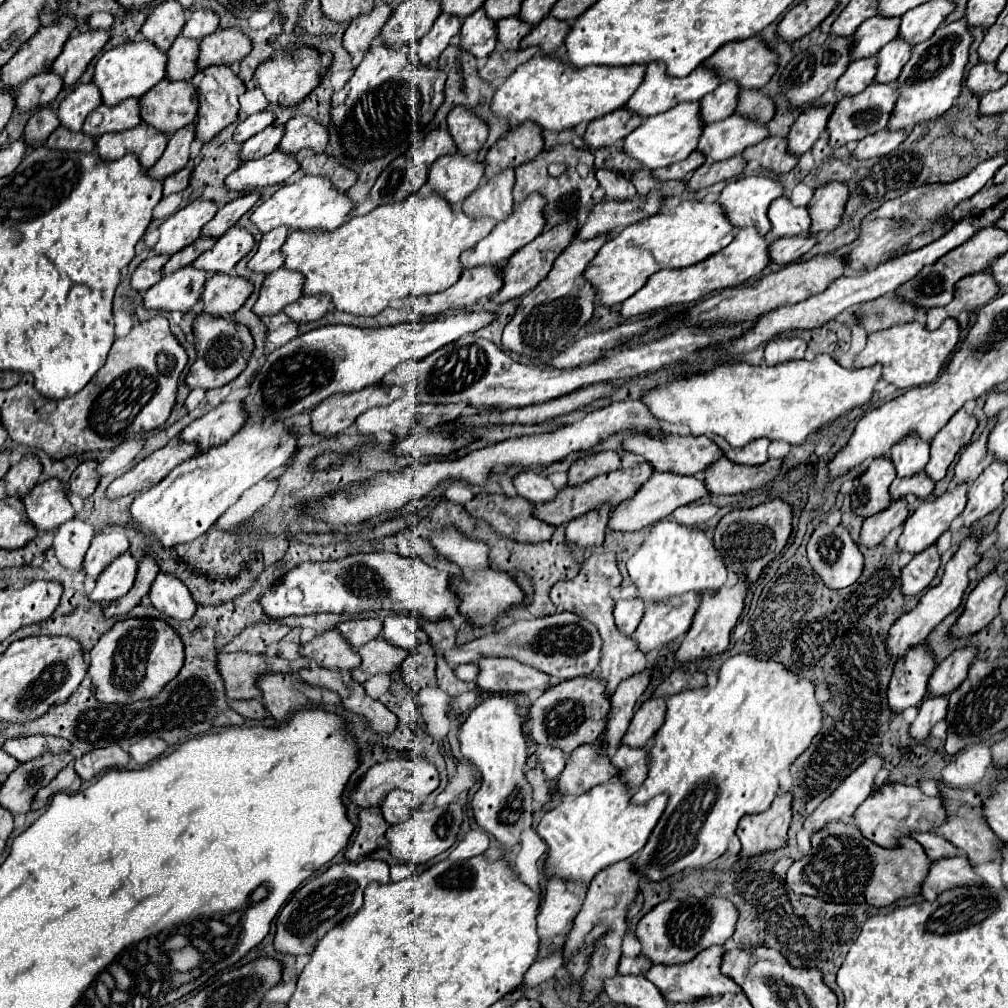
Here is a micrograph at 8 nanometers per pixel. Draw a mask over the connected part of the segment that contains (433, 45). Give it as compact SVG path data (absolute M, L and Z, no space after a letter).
M440 14L432 30L420 40L416 46L416 54L420 58L420 64L434 64L440 54L450 46L452 38L460 32L460 18L452 14Z

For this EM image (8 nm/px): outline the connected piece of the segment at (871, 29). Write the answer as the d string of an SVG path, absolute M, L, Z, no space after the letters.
M874 16L868 22L862 22L850 46L850 60L874 56L884 44L888 44L898 36L898 26L900 26L900 18Z

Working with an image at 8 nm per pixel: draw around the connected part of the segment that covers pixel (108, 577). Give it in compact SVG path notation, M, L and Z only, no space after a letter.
M130 554L118 556L96 580L96 588L90 594L94 602L114 602L122 598L134 584L138 562Z

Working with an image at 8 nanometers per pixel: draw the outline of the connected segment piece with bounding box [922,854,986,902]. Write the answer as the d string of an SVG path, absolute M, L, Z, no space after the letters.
M960 854L954 858L932 862L928 878L924 880L922 886L922 896L932 902L936 900L936 896L940 896L940 892L972 884L986 884L986 882L974 872L970 860L964 854Z

